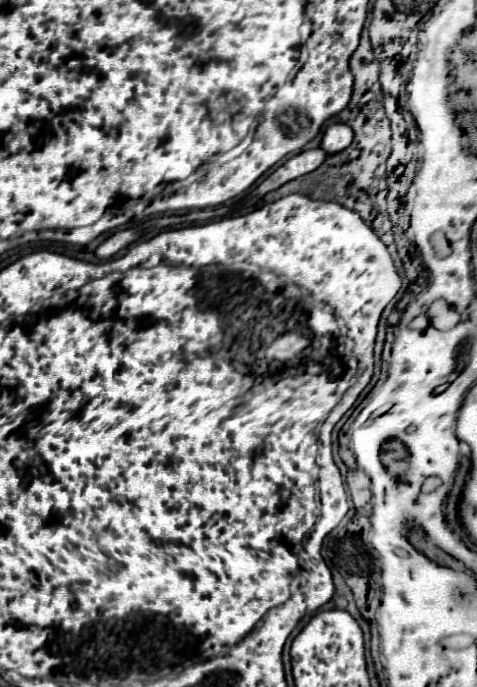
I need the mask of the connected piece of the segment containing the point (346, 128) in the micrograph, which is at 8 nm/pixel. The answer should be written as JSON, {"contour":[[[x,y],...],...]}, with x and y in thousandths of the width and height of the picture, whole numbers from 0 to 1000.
{"contour":[[[700,179],[683,188],[679,202],[675,202],[675,217],[696,226],[709,220],[721,220],[738,208],[738,185],[725,179]]]}

